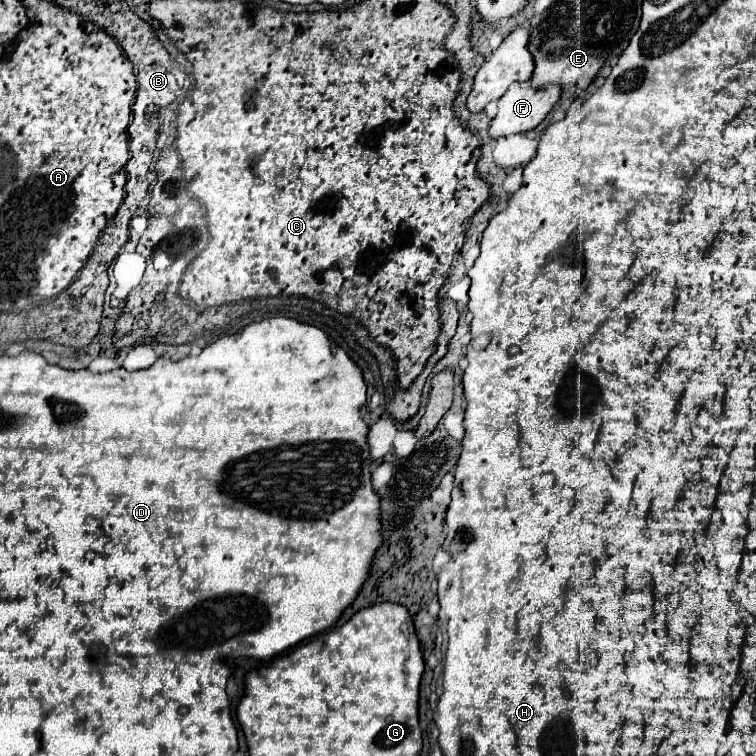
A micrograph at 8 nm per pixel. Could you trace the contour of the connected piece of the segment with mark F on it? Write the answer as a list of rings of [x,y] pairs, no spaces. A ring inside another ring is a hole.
[[[525,81],[517,83],[515,87],[509,87],[509,91],[497,103],[499,113],[489,127],[489,135],[493,139],[499,139],[535,129],[553,109],[559,97],[561,97],[559,85],[533,89],[531,83]]]

